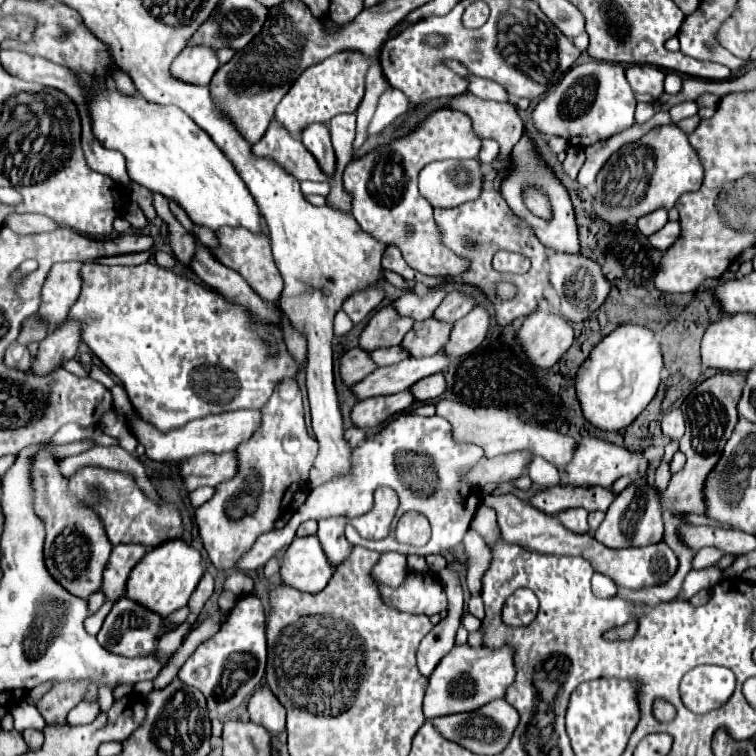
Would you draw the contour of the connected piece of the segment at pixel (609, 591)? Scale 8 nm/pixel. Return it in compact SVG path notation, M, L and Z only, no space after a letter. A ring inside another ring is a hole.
M595 572L593 574L593 594L607 598L607 596L615 596L617 594L617 584L611 582L611 578Z

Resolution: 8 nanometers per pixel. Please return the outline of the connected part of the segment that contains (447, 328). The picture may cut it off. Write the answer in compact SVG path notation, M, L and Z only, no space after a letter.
M427 318L415 322L411 332L403 338L401 346L411 352L411 356L431 356L443 350L451 334L451 322L439 322L437 318Z

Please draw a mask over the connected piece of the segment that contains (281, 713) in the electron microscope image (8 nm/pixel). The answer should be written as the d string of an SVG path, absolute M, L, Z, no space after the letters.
M259 688L249 698L249 716L251 722L263 726L271 734L279 734L285 730L285 708L271 694L269 688Z

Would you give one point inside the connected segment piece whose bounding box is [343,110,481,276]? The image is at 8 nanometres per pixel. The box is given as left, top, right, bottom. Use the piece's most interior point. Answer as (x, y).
(386, 203)

